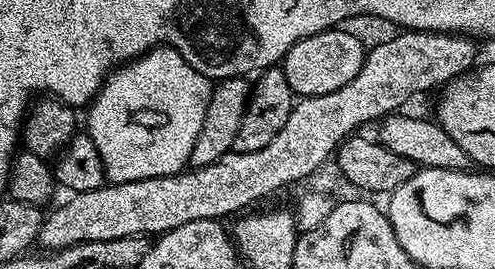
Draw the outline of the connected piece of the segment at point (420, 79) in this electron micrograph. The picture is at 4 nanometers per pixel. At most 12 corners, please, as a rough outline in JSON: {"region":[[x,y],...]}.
{"region":[[404,30],[258,152],[72,194],[39,249],[169,234],[308,178],[359,126],[473,69]]}

